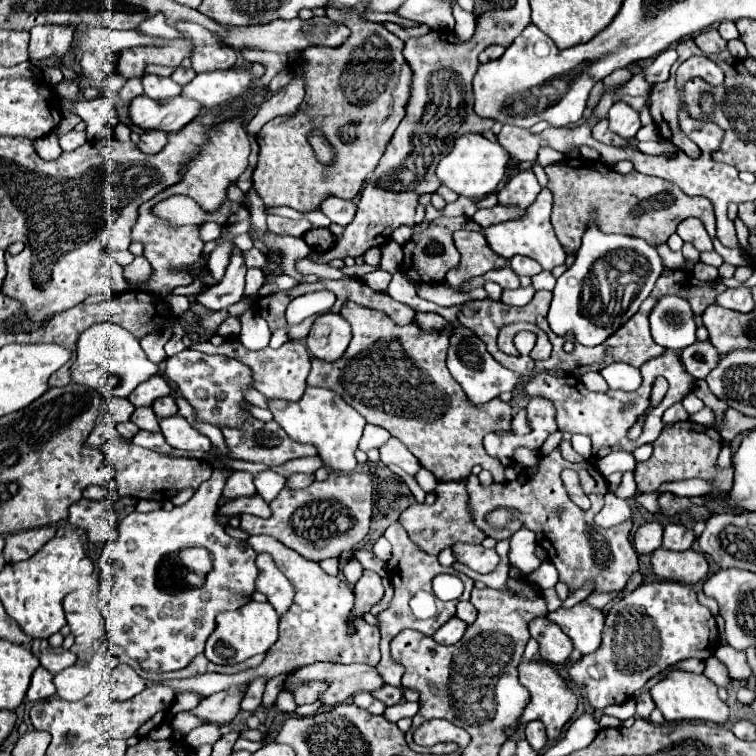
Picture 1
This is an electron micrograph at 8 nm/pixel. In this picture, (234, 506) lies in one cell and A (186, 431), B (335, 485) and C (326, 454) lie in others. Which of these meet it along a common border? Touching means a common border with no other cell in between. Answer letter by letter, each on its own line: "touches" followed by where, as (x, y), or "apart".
A: apart
B: touches (259, 516)
C: apart

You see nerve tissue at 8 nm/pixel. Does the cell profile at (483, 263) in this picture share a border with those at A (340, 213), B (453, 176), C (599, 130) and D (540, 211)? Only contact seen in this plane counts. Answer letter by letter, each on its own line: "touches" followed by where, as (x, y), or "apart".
A: apart
B: apart
C: apart
D: touches (492, 249)

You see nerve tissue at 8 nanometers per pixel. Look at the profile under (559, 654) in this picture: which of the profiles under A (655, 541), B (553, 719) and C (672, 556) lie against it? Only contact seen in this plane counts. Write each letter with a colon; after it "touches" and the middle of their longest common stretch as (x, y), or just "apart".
A: apart
B: touches (548, 662)
C: apart

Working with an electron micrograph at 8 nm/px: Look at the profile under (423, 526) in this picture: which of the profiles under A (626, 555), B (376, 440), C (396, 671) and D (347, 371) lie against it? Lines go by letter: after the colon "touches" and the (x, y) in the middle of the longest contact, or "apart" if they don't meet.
A: touches (470, 511)
B: apart
C: touches (414, 541)
D: touches (452, 481)

